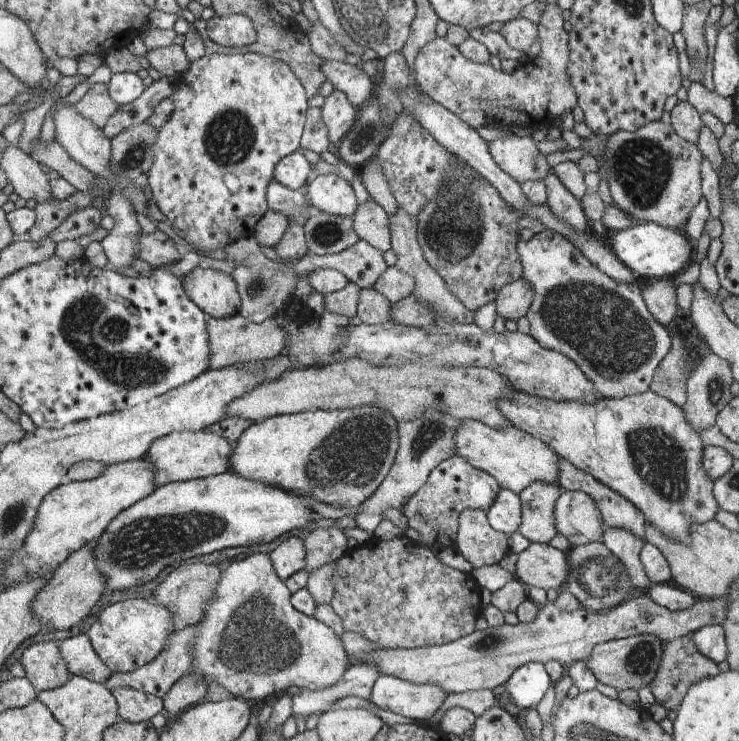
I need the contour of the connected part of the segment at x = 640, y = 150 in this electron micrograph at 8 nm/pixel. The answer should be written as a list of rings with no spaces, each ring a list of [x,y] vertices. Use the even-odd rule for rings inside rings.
[[[657,120],[636,132],[618,131],[610,135],[602,166],[614,204],[636,223],[652,221],[666,228],[681,229],[690,210],[700,202],[700,151],[674,132],[671,124]]]

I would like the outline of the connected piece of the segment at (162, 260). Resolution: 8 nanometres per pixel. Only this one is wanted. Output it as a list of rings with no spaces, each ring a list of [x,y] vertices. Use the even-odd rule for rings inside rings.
[[[157,228],[152,234],[142,235],[136,256],[156,268],[172,265],[183,258],[174,244],[175,238],[168,237],[164,231]]]

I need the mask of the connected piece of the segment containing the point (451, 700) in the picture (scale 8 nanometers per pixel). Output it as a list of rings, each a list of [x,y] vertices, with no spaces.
[[[484,689],[477,691],[466,691],[463,693],[450,693],[448,698],[444,700],[444,704],[440,709],[429,718],[431,723],[439,724],[444,718],[444,714],[452,707],[462,707],[474,713],[474,716],[482,716],[486,710],[490,710],[497,703],[492,690]]]

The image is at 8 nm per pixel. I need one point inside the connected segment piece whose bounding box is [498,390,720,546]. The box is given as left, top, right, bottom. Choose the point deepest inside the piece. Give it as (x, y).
(642, 446)

